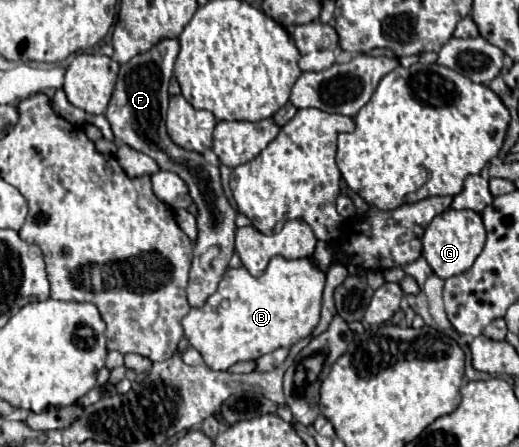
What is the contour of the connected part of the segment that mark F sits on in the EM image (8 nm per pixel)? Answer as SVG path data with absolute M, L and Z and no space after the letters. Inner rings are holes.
M164 38L158 44L154 44L148 52L134 56L126 64L120 64L118 82L116 82L114 94L110 98L106 118L112 126L116 140L148 154L150 158L154 158L158 162L158 166L162 170L176 172L190 186L190 196L194 198L194 204L198 206L198 218L196 218L198 220L198 240L194 244L194 262L190 268L190 284L186 288L186 296L188 296L188 302L192 308L200 308L208 300L208 296L212 296L216 292L218 282L222 280L222 276L228 268L228 260L234 254L236 212L224 196L218 166L208 164L204 160L204 156L198 152L190 152L190 150L176 146L166 132L164 120L166 120L166 108L168 108L168 82L172 78L176 56L178 56L178 40ZM214 244L220 244L220 248L222 248L220 258L212 264L210 270L202 270L198 258Z

